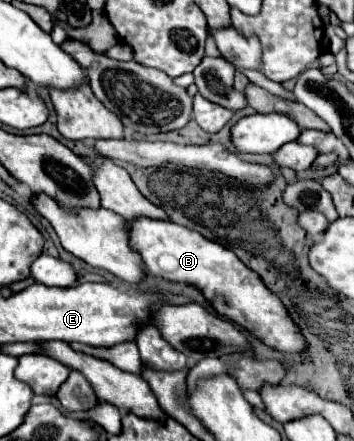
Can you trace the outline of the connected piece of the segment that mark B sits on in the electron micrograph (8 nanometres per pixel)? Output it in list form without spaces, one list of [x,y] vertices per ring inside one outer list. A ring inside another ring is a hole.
[[[137,217],[127,221],[129,245],[137,251],[145,263],[145,269],[157,277],[175,283],[195,285],[203,291],[211,307],[229,321],[243,325],[247,331],[257,335],[265,345],[279,351],[301,351],[305,349],[305,337],[297,325],[285,313],[285,305],[263,285],[257,273],[241,265],[237,255],[205,237],[201,233],[185,229],[171,221]]]

